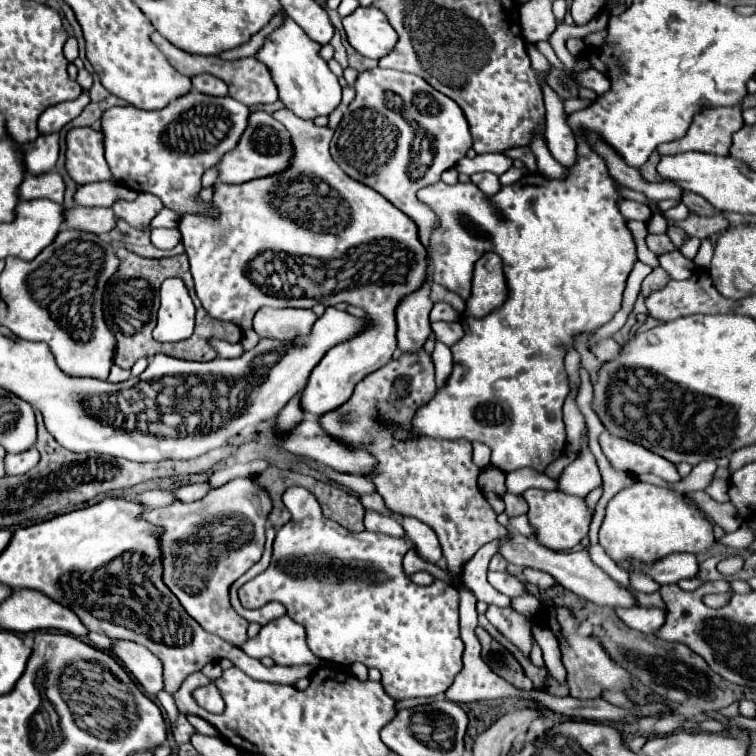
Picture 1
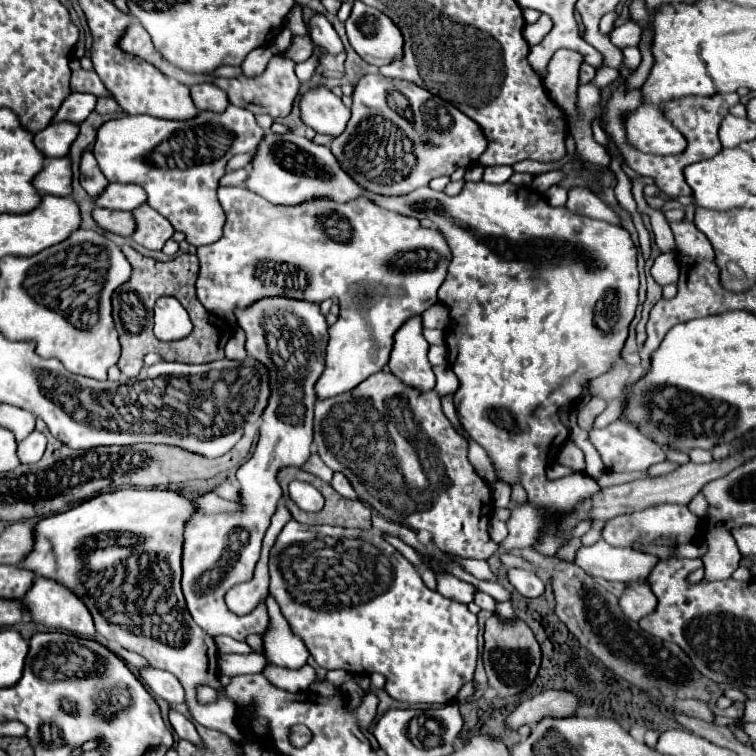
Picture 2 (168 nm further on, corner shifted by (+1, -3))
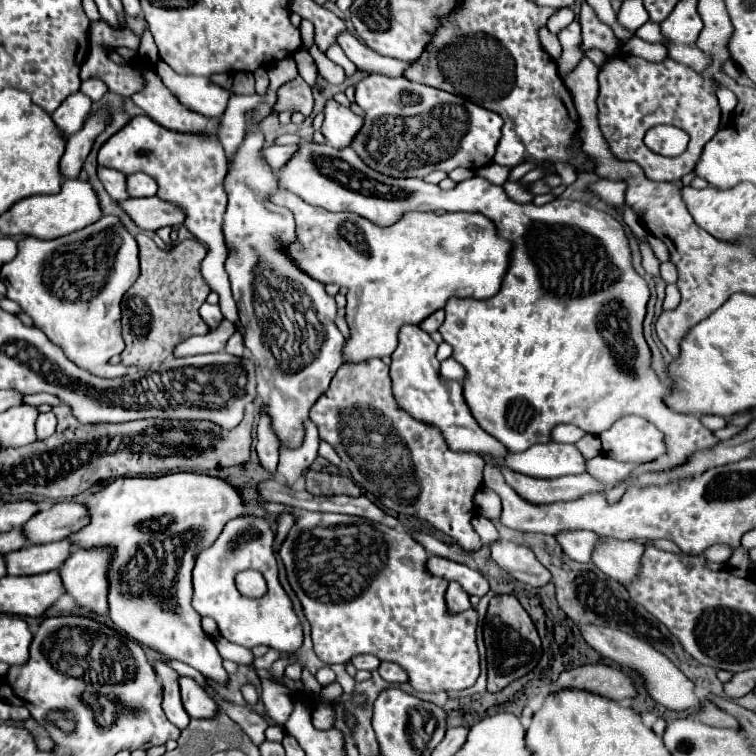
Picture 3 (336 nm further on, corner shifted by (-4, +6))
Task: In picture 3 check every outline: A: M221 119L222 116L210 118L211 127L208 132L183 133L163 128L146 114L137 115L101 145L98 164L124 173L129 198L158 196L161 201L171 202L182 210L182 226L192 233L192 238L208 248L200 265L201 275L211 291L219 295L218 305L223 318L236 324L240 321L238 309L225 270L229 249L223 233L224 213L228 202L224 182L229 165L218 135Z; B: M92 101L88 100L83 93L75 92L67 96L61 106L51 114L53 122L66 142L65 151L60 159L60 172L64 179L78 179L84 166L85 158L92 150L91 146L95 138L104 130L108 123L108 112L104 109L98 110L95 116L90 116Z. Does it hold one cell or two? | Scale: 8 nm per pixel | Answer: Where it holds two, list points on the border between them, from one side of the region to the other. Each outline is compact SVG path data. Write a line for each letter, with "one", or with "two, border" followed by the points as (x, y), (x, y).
A: two, border (126, 176), (137, 171), (145, 172), (157, 185), (156, 195)
B: two, border (89, 115), (83, 126), (65, 141)

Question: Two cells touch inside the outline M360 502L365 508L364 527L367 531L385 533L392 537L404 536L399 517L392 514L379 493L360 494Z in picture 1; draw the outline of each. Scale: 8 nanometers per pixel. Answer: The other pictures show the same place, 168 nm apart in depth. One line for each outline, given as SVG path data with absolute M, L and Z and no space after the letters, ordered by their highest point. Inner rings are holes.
M375 492L372 494L360 494L360 502L365 510L373 510L382 515L392 516L392 511L385 505L381 495Z
M373 510L364 511L364 527L367 531L385 533L392 537L404 536L399 517L382 515Z

